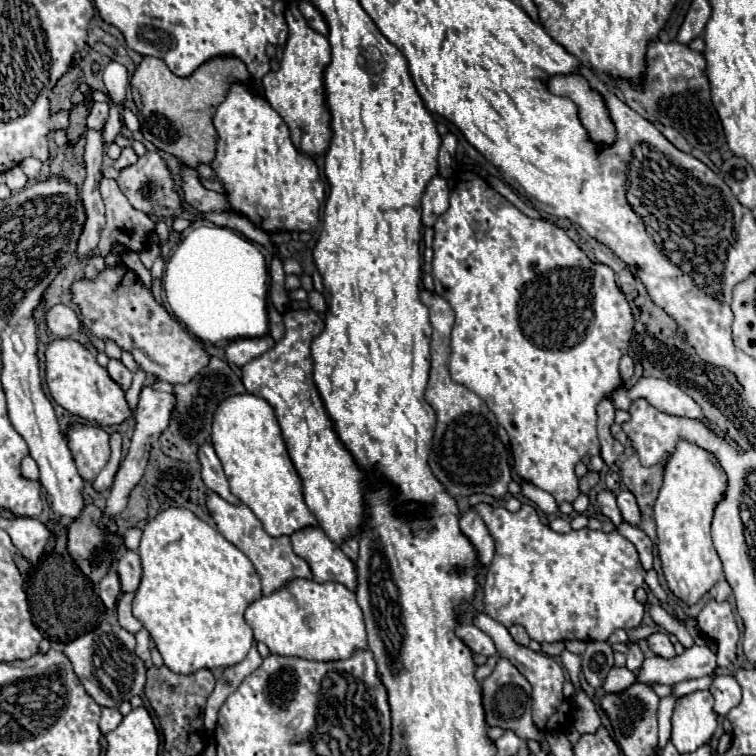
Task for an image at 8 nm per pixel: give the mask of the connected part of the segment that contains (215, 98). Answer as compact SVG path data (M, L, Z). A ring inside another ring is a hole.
M146 56L142 60L142 64L136 68L136 72L134 72L132 80L130 80L134 100L138 102L138 96L140 96L140 112L138 112L140 132L158 150L174 154L182 164L186 164L186 166L190 166L194 170L200 164L210 164L214 160L214 156L216 156L216 142L218 142L218 134L216 134L216 128L212 124L212 116L214 116L216 108L226 100L230 88L234 84L244 84L244 82L250 82L250 74L248 74L244 62L238 60L238 58L214 58L214 60L208 60L192 76L180 78L180 76L172 74L168 70L168 66L160 58Z

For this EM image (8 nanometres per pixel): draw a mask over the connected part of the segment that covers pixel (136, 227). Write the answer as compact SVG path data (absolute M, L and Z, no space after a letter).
M102 178L100 192L106 206L106 226L98 242L98 254L106 258L116 244L122 244L126 250L140 254L150 242L150 234L154 232L156 222L130 206L116 180Z

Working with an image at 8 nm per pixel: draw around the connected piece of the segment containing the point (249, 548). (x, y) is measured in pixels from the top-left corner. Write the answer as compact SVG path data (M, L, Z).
M208 494L208 510L210 510L220 534L228 542L232 542L236 548L240 548L250 558L250 562L254 564L254 568L262 580L262 594L264 596L278 592L280 588L284 588L294 578L312 580L312 572L310 572L308 564L300 556L294 554L290 538L288 536L280 536L280 538L268 536L262 522L254 516L254 512L248 506L244 506L244 504L234 506L234 504L228 504L226 500L222 500L218 494Z

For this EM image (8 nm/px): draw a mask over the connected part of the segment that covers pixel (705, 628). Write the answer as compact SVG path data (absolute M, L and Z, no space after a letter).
M710 598L706 606L700 610L698 618L698 628L718 644L718 666L726 668L736 660L736 648L740 640L740 630L734 622L732 606L728 600L718 602Z

